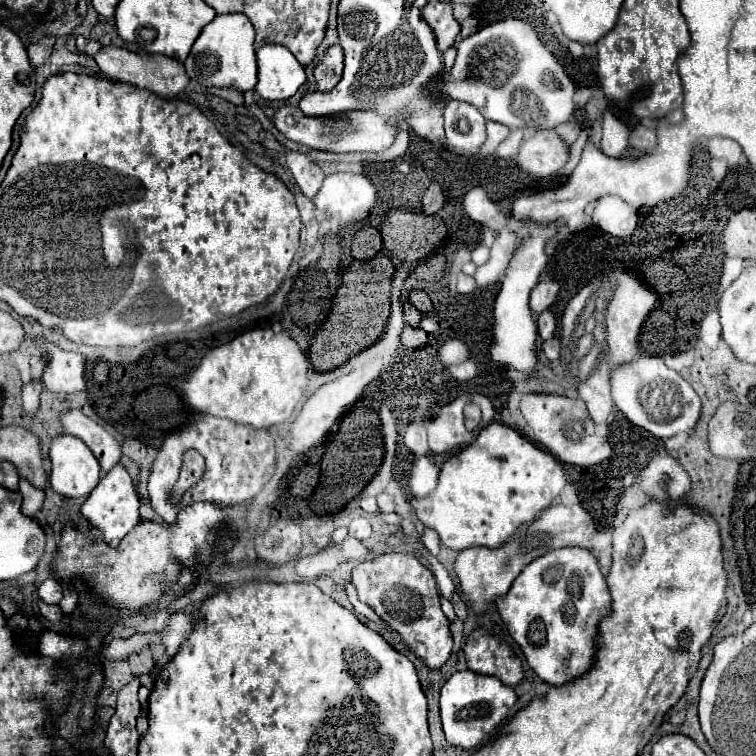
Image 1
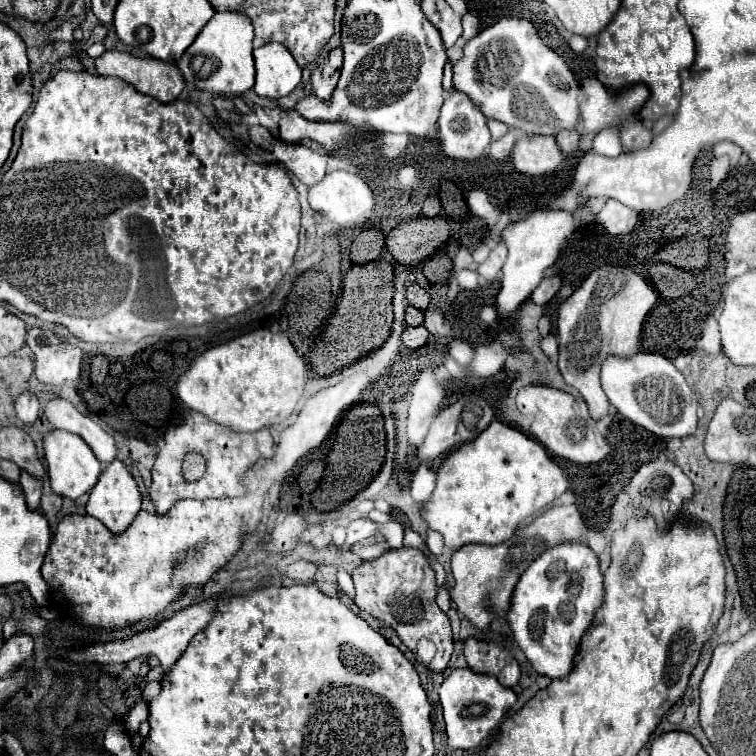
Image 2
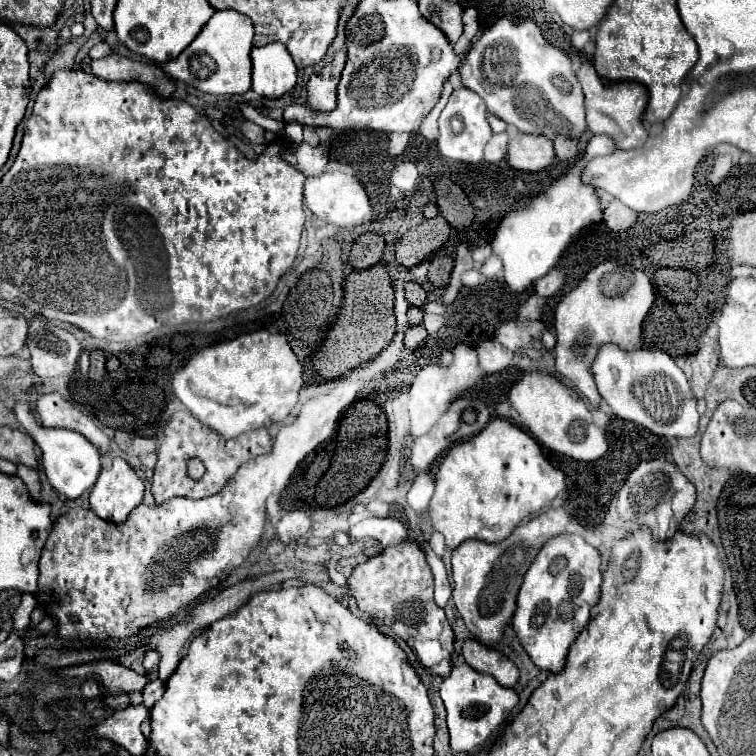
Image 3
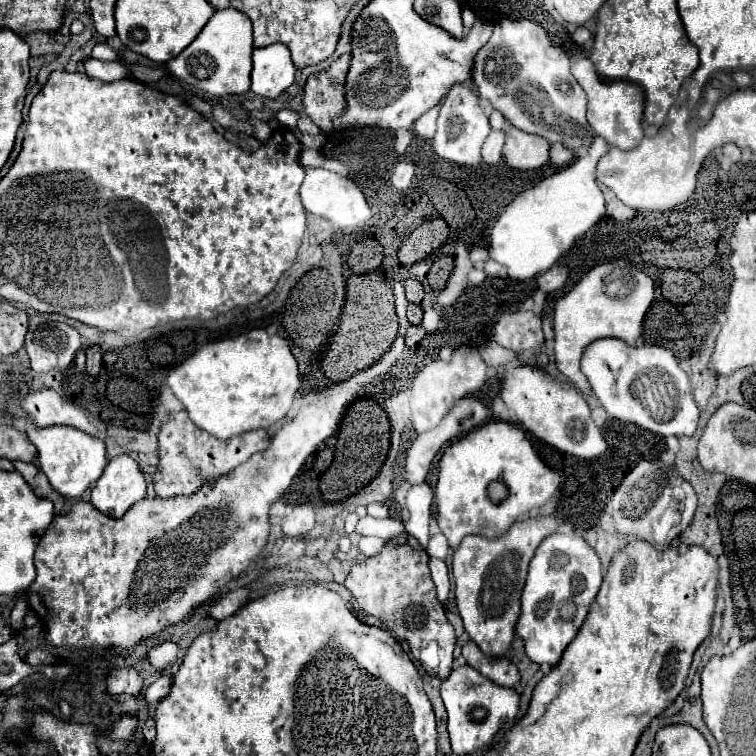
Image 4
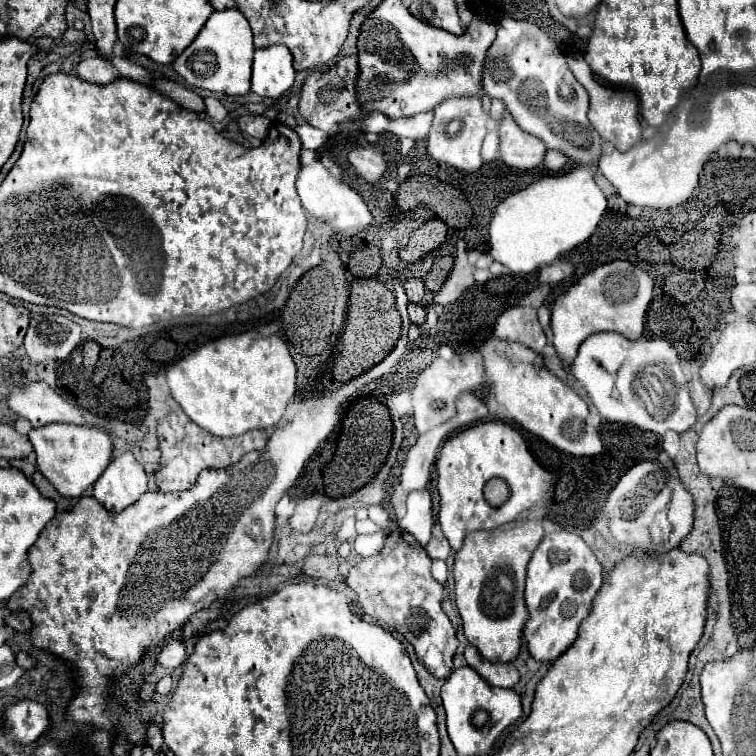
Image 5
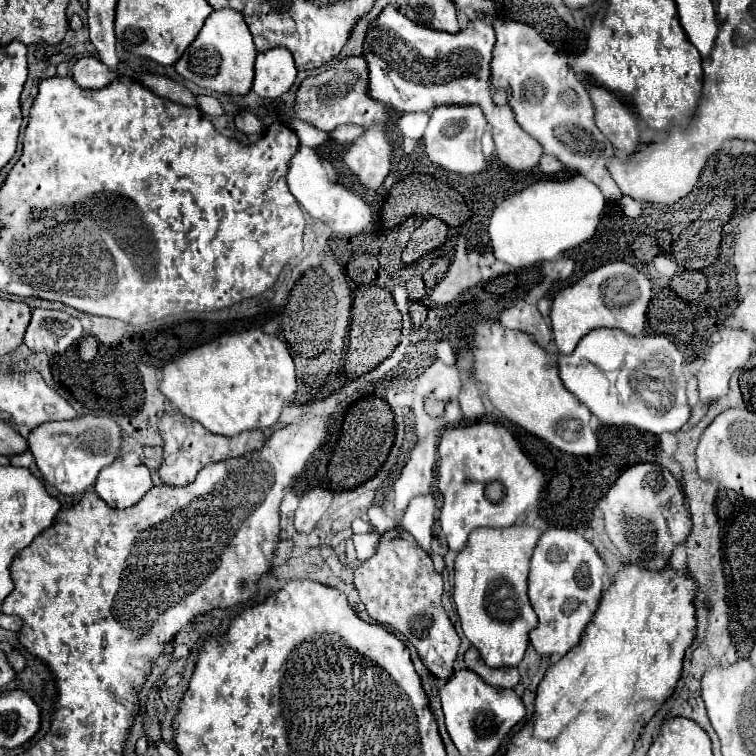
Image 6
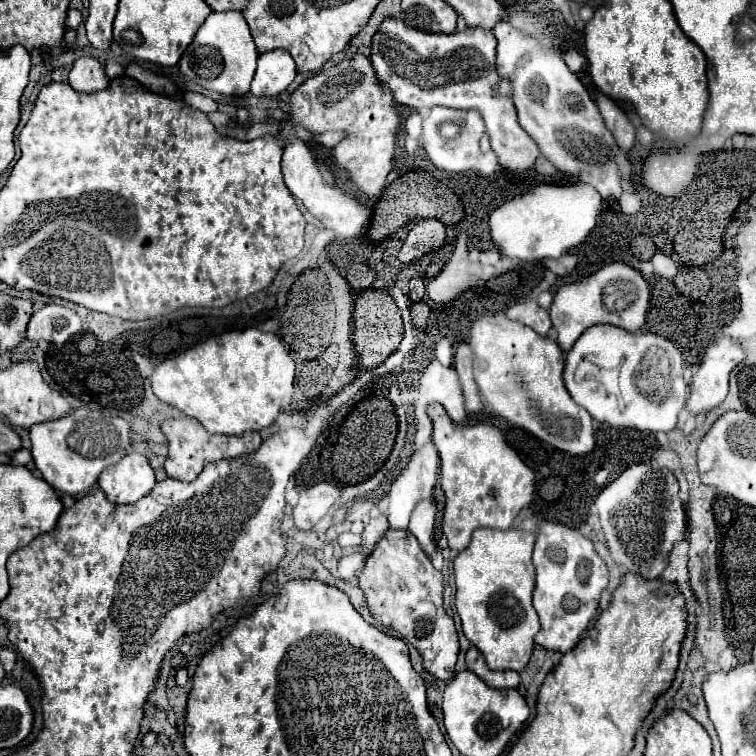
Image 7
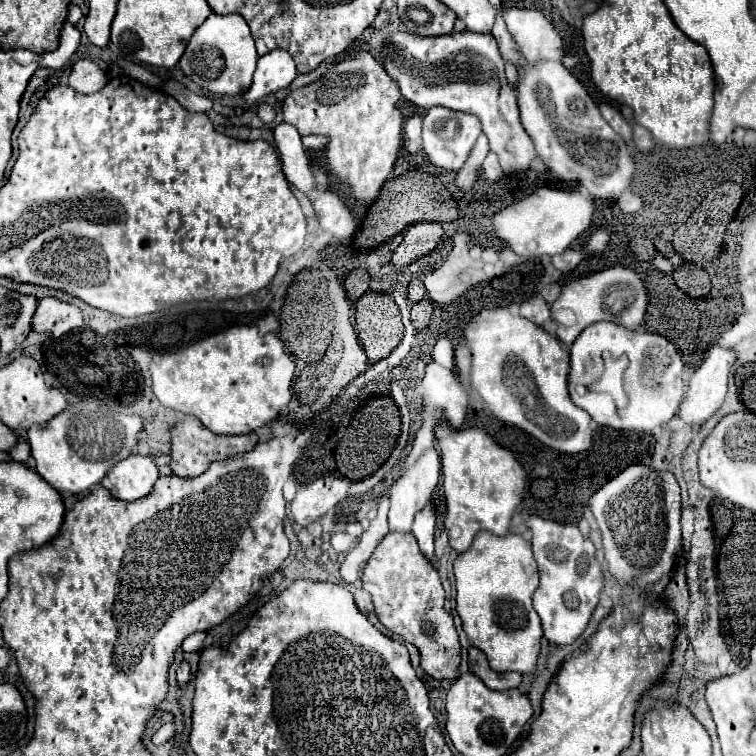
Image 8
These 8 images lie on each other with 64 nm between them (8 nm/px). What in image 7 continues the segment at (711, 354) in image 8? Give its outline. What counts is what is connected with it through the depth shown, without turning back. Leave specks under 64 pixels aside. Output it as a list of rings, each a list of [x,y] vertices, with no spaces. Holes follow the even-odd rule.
[[[722,338],[706,350],[700,370],[692,378],[692,394],[686,408],[696,414],[706,414],[716,408],[728,394],[730,372],[746,358],[738,340]]]

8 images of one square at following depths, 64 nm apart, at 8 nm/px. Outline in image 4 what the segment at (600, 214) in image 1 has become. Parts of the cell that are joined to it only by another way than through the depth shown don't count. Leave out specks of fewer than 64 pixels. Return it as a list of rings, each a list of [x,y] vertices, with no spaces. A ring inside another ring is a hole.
[[[618,200],[610,202],[610,204],[606,206],[606,212],[608,212],[608,216],[614,218],[616,222],[626,222],[626,220],[632,220],[632,218],[636,216],[636,210],[628,208],[626,204],[622,204],[622,202],[618,202]]]

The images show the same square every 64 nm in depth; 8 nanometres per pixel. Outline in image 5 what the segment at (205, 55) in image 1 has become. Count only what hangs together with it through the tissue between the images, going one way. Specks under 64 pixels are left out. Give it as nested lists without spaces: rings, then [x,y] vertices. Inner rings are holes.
[[[228,8],[222,12],[212,12],[200,34],[172,62],[172,66],[192,86],[216,94],[240,96],[250,90],[252,56],[254,56],[254,44],[252,44],[252,30],[248,20],[238,10]]]

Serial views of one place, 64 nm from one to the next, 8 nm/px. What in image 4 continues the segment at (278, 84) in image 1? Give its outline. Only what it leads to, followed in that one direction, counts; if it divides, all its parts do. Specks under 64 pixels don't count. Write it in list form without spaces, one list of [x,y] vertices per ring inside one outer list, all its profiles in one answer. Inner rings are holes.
[[[274,44],[266,48],[256,48],[252,62],[252,90],[258,96],[278,98],[294,84],[296,68],[286,46]]]

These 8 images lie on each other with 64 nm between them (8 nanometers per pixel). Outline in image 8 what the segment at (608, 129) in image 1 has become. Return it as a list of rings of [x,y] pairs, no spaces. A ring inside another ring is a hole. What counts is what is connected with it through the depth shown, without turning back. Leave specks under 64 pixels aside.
[[[538,188],[524,200],[518,200],[494,214],[492,224],[496,236],[508,244],[508,248],[518,256],[538,258],[556,256],[572,246],[590,226],[594,214],[594,198],[578,190],[554,190]]]

